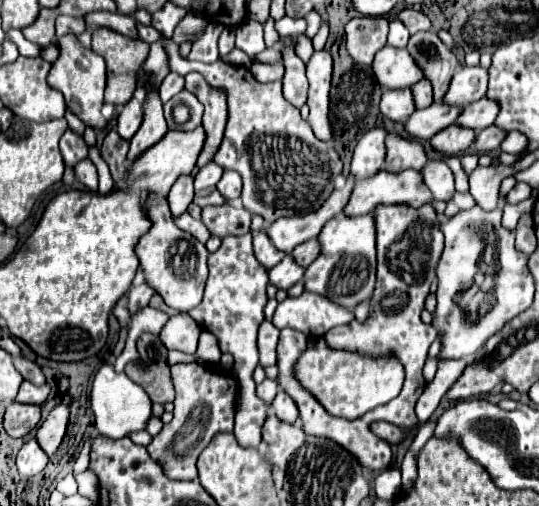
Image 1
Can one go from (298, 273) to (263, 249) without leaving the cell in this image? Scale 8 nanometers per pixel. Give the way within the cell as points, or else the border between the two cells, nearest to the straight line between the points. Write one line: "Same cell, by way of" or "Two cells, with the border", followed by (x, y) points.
Two cells, with the border (268, 271), (274, 268), (274, 266), (277, 266), (287, 255)

